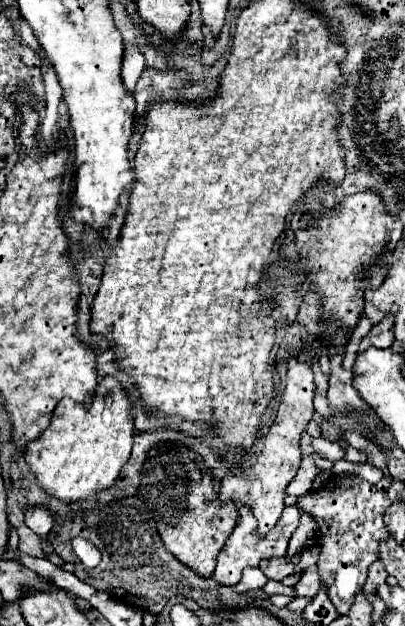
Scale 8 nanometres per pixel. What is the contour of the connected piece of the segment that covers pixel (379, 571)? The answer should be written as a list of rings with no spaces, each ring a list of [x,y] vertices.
[[[376,560],[374,564],[372,564],[372,568],[370,568],[370,574],[368,574],[368,580],[366,580],[366,584],[364,584],[364,592],[370,592],[370,594],[376,594],[376,588],[380,586],[380,584],[384,584],[386,582],[386,570],[384,570],[384,564],[380,562],[380,560]]]

